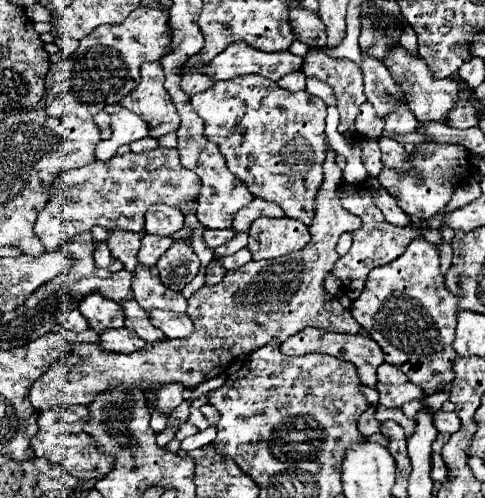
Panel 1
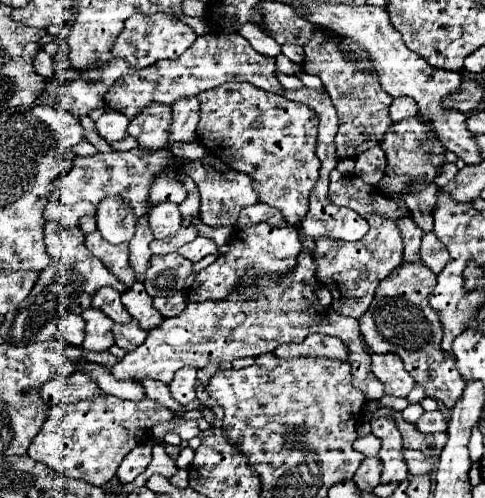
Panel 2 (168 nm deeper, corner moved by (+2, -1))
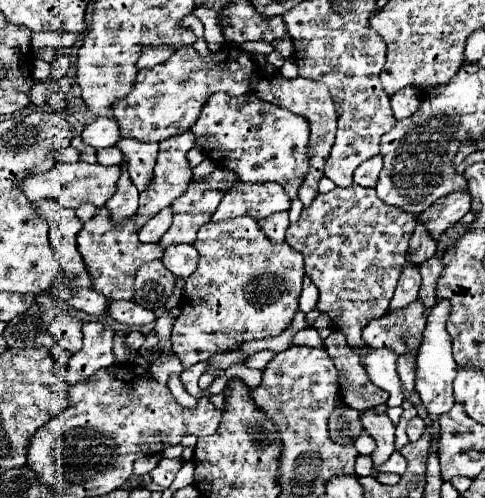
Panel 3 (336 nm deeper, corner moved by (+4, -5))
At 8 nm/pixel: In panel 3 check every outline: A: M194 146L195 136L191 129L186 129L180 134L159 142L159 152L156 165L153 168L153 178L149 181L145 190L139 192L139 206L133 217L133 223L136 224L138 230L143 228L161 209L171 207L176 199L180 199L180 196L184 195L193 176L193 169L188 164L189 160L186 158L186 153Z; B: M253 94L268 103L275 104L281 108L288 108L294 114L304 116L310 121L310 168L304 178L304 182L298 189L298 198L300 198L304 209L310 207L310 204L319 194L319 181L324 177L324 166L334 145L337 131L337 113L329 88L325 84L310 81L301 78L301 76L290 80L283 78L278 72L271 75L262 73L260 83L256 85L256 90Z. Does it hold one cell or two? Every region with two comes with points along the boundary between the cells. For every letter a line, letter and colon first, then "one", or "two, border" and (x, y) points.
A: one
B: one

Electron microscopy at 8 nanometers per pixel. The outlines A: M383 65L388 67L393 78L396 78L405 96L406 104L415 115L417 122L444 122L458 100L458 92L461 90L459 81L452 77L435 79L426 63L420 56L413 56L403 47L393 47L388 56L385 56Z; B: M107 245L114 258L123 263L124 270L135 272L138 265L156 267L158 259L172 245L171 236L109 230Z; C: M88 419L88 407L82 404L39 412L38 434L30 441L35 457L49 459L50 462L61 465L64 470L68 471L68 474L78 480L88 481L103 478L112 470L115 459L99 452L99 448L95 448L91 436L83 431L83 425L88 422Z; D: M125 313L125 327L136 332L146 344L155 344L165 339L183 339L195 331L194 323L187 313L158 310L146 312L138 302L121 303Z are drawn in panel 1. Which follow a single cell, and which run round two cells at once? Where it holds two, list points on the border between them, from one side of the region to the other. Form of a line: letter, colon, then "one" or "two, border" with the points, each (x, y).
A: one
B: two, border (143, 234), (135, 255), (135, 259), (139, 264)
C: one
D: two, border (147, 312), (149, 320), (162, 331), (166, 338)

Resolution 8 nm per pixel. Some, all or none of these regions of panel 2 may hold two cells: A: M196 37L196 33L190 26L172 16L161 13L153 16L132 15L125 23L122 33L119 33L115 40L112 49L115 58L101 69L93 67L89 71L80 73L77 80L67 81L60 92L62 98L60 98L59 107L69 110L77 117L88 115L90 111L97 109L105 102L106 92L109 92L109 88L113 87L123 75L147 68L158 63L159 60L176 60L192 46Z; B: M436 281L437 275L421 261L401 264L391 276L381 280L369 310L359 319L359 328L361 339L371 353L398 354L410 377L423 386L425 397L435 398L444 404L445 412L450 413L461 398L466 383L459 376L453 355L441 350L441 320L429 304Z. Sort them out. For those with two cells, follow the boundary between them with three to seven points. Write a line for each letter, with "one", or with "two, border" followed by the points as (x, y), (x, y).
A: one
B: one

